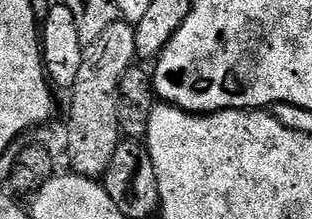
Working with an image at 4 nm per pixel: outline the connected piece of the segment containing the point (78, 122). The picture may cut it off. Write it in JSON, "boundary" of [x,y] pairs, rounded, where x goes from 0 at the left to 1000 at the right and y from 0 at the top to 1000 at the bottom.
{"boundary":[[[385,87],[337,123],[337,142],[324,142],[324,160],[311,160],[311,178],[298,178],[298,196],[266,228],[247,379],[221,416],[228,470],[208,639],[218,758],[256,808],[321,813],[346,772],[362,694],[385,676],[388,612],[375,543],[381,388],[401,324],[436,292],[436,205],[433,114]]]}

